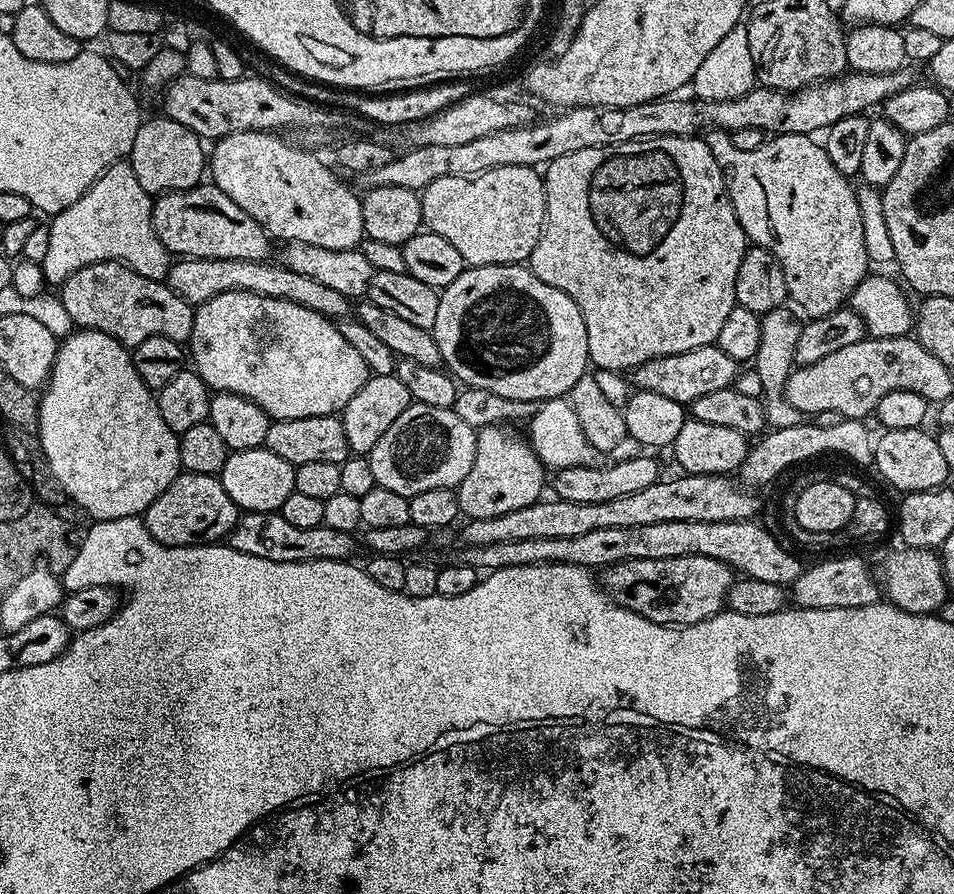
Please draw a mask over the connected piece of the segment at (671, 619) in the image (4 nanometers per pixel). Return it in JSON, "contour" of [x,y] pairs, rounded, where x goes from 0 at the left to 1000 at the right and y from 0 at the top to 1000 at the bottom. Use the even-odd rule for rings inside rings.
{"contour":[[[739,622],[654,626],[631,640],[631,657],[645,676],[681,696],[701,700],[731,698],[752,689],[760,679],[768,652],[768,635],[761,633],[761,629],[753,629],[753,624]]]}

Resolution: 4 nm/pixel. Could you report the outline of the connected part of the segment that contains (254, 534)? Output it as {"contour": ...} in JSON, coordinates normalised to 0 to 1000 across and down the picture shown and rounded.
{"contour":[[[256,573],[237,606],[254,620],[266,620],[266,624],[279,624],[279,629],[325,629],[326,626],[368,628],[369,616],[375,613],[375,604],[368,595],[346,593],[342,589],[320,593],[318,588],[307,588],[296,579],[292,573]]]}

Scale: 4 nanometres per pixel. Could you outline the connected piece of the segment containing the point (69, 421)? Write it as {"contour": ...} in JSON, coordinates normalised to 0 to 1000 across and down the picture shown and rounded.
{"contour":[[[86,367],[77,369],[66,377],[59,390],[57,409],[52,419],[50,419],[50,427],[41,440],[40,453],[40,472],[38,478],[40,480],[40,489],[42,488],[42,501],[46,504],[46,510],[50,513],[51,521],[55,522],[55,532],[63,540],[64,548],[90,576],[96,577],[95,581],[97,583],[147,577],[155,569],[157,562],[161,562],[161,557],[166,557],[166,553],[170,553],[170,548],[174,548],[174,544],[178,544],[178,539],[182,539],[182,535],[188,532],[191,527],[189,521],[189,489],[187,484],[178,481],[178,477],[174,477],[170,463],[166,463],[166,454],[164,453],[160,435],[155,434],[153,427],[149,427],[149,423],[145,423],[145,414],[140,414],[137,393],[131,389],[129,385],[125,385],[119,378],[115,378],[115,374],[107,374],[103,369]]]}

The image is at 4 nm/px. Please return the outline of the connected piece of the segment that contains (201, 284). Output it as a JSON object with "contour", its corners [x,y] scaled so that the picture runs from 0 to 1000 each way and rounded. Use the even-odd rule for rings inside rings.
{"contour":[[[189,289],[177,299],[174,317],[196,340],[202,342],[209,342],[212,338],[224,333],[224,329],[233,329],[237,324],[258,324],[266,329],[312,338],[345,356],[361,356],[367,349],[366,332],[354,329],[354,324],[346,324],[346,320],[338,320],[338,315],[329,315],[329,311],[321,311],[321,306],[308,306],[308,302],[292,293],[249,289]]]}

